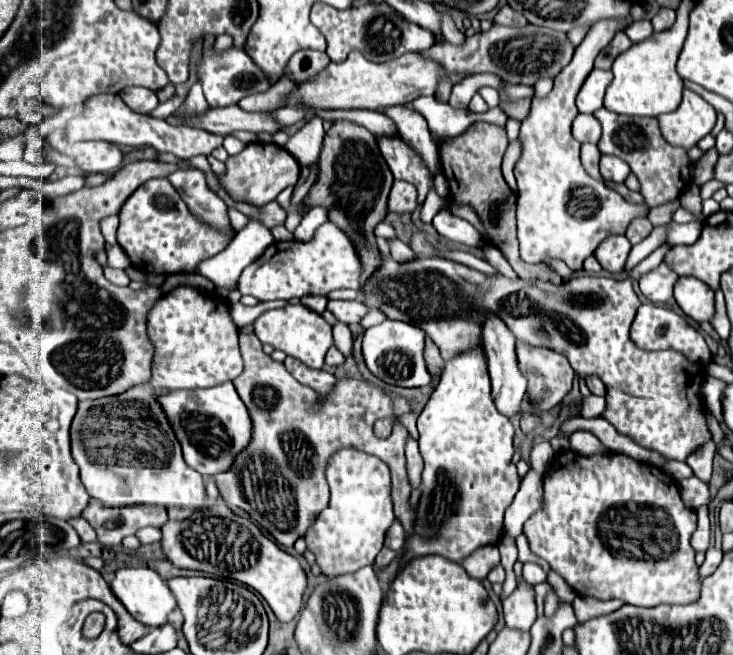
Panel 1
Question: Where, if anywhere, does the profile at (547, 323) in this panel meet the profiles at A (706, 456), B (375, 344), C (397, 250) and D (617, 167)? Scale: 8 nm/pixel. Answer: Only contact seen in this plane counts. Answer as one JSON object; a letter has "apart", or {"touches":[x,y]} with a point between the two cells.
{"A":{"touches":[697,449]},"B":{"touches":[408,323]},"C":{"touches":[401,262]},"D":"apart"}

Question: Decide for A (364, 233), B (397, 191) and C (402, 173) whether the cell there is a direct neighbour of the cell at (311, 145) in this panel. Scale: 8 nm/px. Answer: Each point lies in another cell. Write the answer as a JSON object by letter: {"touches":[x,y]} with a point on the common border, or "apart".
{"A":{"touches":[321,148]},"B":"apart","C":"apart"}

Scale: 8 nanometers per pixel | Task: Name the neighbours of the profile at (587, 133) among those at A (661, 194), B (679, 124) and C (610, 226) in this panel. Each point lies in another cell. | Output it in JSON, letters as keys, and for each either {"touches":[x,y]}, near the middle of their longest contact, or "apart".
{"A":{"touches":[600,125]},"B":"apart","C":{"touches":[572,132]}}

